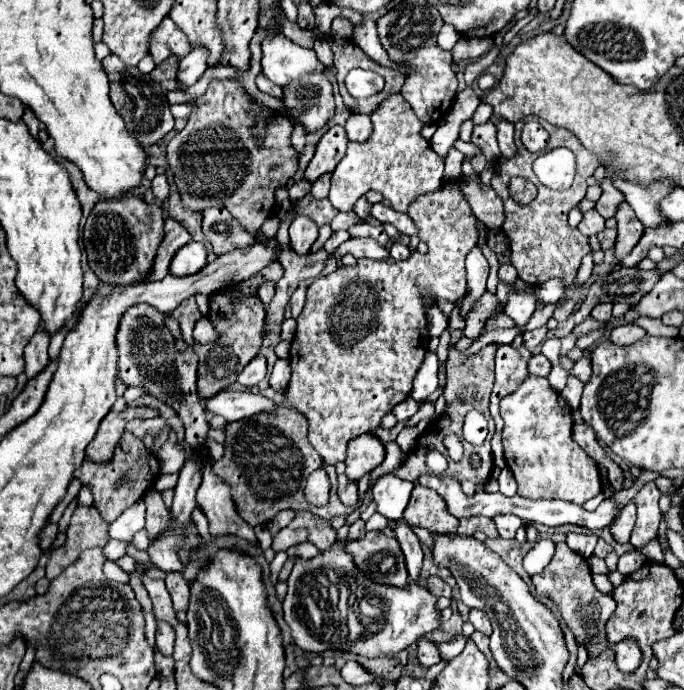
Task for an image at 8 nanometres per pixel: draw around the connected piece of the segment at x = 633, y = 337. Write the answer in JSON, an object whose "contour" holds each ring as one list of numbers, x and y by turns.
{"contour":[[624,324,624,326,614,328,610,332,610,342,616,344,616,346,630,346,630,344,642,340,644,334,646,332,640,326,636,326,636,324]]}

